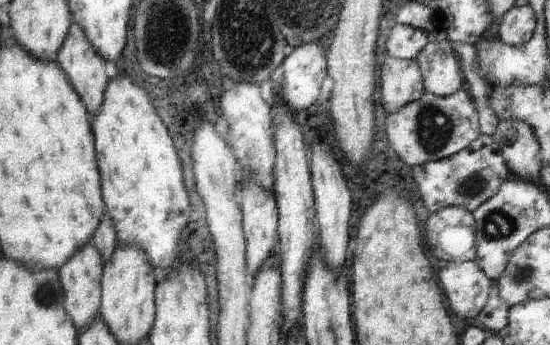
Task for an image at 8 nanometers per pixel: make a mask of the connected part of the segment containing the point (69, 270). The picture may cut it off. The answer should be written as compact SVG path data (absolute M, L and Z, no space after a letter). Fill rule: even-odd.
M86 245L72 253L72 257L64 263L57 272L60 278L60 285L64 292L64 309L78 329L88 327L100 312L101 291L100 279L102 279L103 263L98 249L94 245Z

